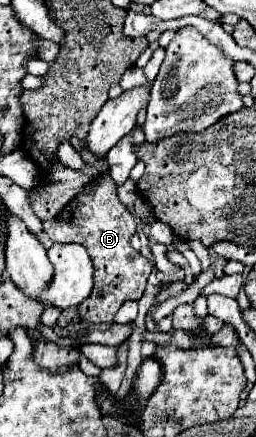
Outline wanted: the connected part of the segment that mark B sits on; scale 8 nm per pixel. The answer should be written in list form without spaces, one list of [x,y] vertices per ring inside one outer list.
[[[102,173],[98,179],[94,179],[94,183],[88,183],[86,189],[66,205],[62,215],[46,221],[44,231],[52,241],[72,241],[84,245],[88,255],[92,257],[96,269],[94,291],[80,305],[80,317],[84,321],[110,325],[124,301],[138,301],[142,297],[152,265],[130,245],[130,237],[136,233],[136,221],[134,215],[120,203],[116,195],[116,185],[108,173]]]

